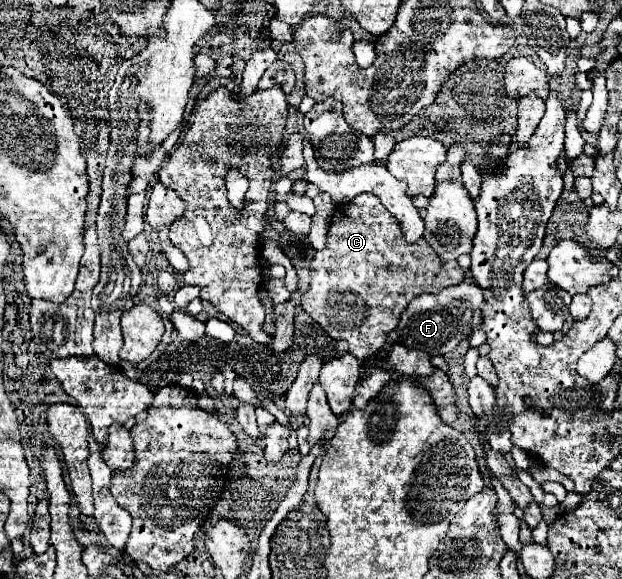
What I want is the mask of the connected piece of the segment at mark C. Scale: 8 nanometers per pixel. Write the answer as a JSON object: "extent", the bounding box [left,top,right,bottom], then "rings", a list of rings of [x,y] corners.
{"extent":[301,193,465,361],"rings":[[[369,193],[335,209],[325,247],[313,253],[309,271],[311,287],[301,297],[303,309],[333,339],[345,339],[349,353],[359,361],[385,345],[409,301],[421,293],[439,293],[465,279],[457,261],[441,261],[423,237],[413,245],[403,243],[397,219]]]}

